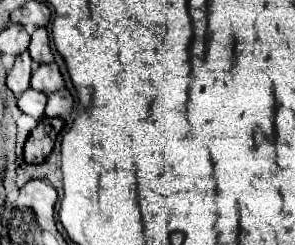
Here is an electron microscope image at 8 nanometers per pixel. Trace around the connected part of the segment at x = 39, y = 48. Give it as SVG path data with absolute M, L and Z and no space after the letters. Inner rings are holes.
M37 27L35 33L31 35L29 53L31 53L33 61L37 61L37 63L51 63L53 61L53 51L49 45L49 33L45 27Z

